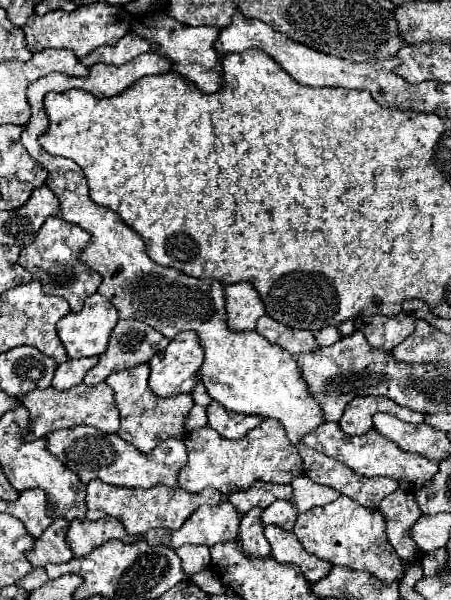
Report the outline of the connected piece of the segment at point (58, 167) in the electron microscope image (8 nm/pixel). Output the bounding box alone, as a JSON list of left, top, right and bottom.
[21,53,399,509]

